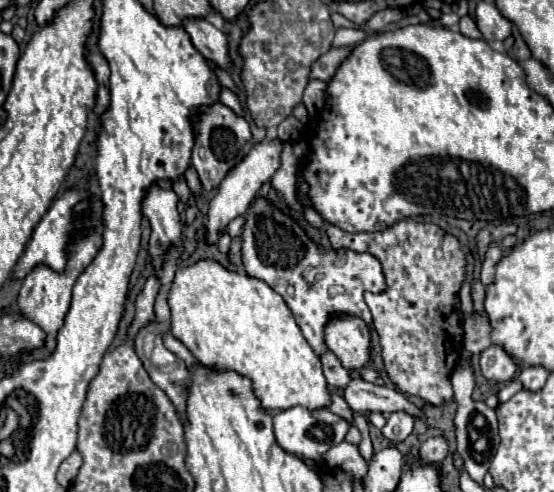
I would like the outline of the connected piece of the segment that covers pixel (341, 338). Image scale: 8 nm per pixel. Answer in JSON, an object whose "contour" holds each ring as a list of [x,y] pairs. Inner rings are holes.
{"contour":[[[332,315],[324,325],[324,343],[348,369],[350,377],[358,377],[356,369],[368,363],[370,331],[362,317]]]}

